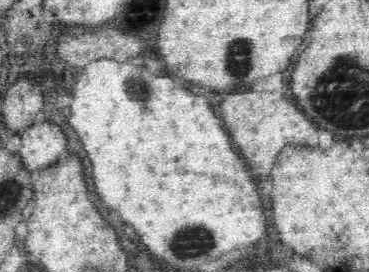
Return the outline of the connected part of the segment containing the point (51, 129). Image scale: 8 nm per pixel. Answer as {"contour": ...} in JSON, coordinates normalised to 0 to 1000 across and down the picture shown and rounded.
{"contour":[[[125,434],[89,449],[51,500],[62,537],[49,566],[68,614],[89,629],[89,640],[154,599],[182,555],[184,515],[176,485],[160,471],[160,456],[144,456]]]}

